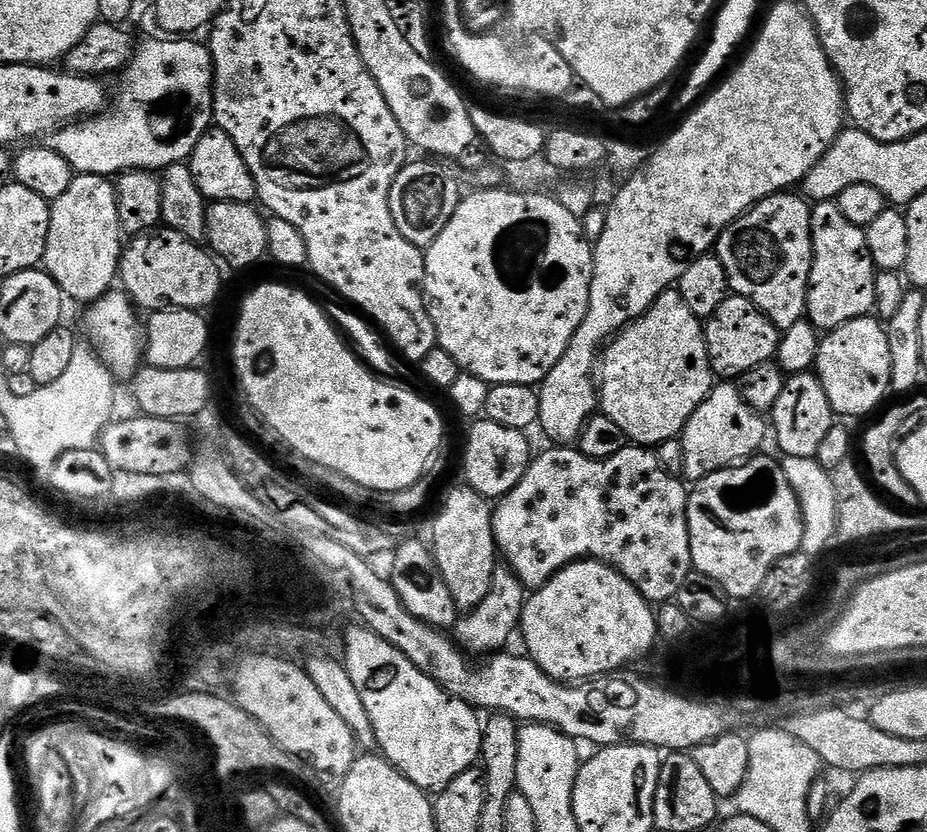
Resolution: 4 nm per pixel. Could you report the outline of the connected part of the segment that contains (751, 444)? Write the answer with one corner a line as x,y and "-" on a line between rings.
717,383
702,406
690,414
678,437
684,459
683,479
699,482
718,470
751,460
763,449
760,447
764,444
764,428
766,432
765,417
747,404
735,383

